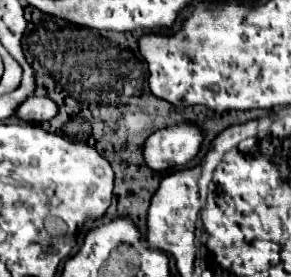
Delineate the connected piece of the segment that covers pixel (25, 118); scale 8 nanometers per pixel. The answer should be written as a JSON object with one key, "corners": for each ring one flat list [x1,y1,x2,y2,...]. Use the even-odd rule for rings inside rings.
{"corners":[[30,96,16,108,16,118,20,118,22,122,36,124,36,122,46,122,54,118,56,112,58,112,58,106,50,98]]}

